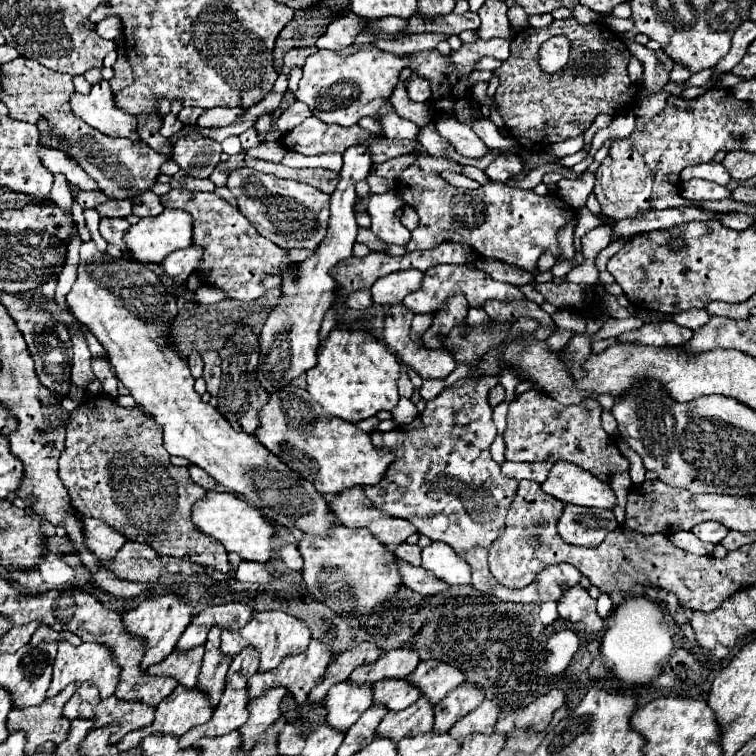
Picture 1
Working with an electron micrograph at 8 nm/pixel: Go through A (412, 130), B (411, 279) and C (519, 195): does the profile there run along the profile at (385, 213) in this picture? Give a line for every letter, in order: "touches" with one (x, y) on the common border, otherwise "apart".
A: apart
B: apart
C: touches (399, 196)

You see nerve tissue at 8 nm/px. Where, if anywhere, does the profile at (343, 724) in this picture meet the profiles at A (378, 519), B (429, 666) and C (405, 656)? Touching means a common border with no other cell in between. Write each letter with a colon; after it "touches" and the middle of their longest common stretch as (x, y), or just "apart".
A: apart
B: apart
C: touches (360, 684)

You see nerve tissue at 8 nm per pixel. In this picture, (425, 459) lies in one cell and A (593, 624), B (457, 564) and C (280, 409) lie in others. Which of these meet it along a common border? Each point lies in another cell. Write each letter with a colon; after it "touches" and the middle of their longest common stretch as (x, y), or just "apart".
A: touches (566, 589)
B: touches (457, 555)
C: touches (387, 466)

